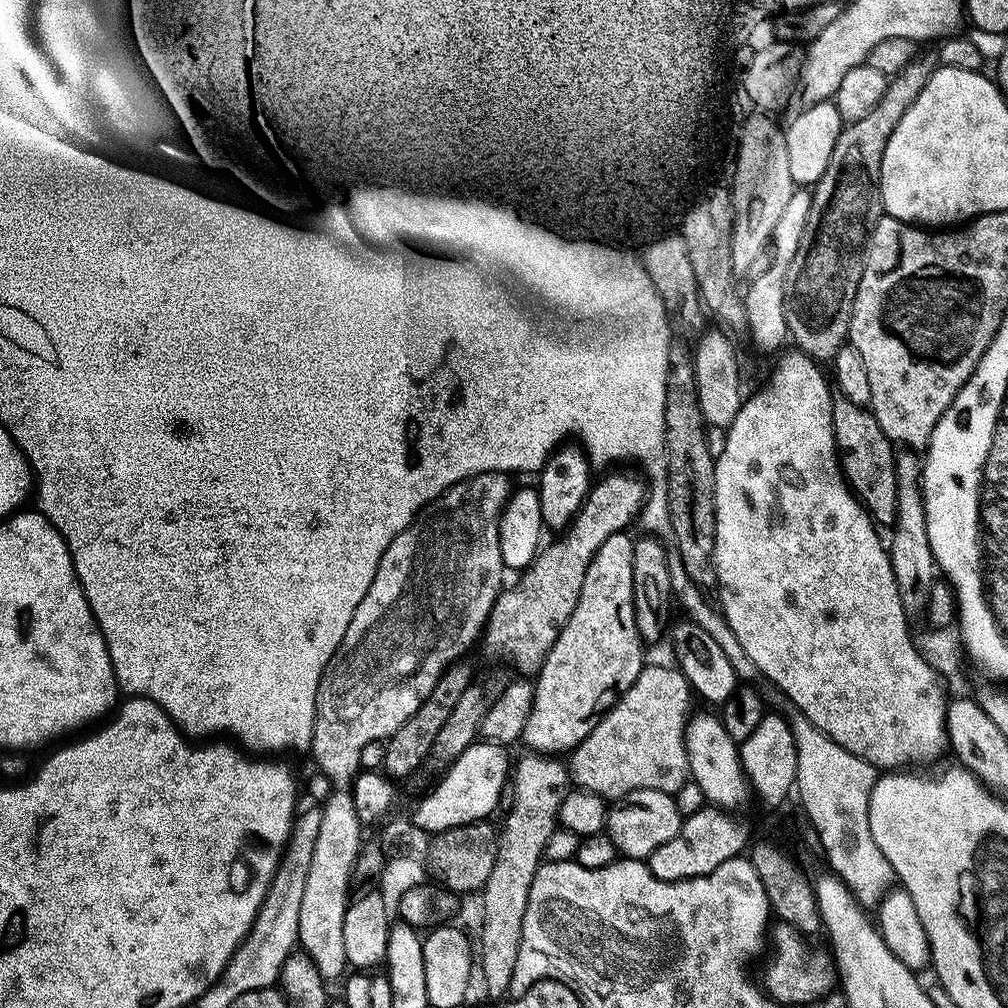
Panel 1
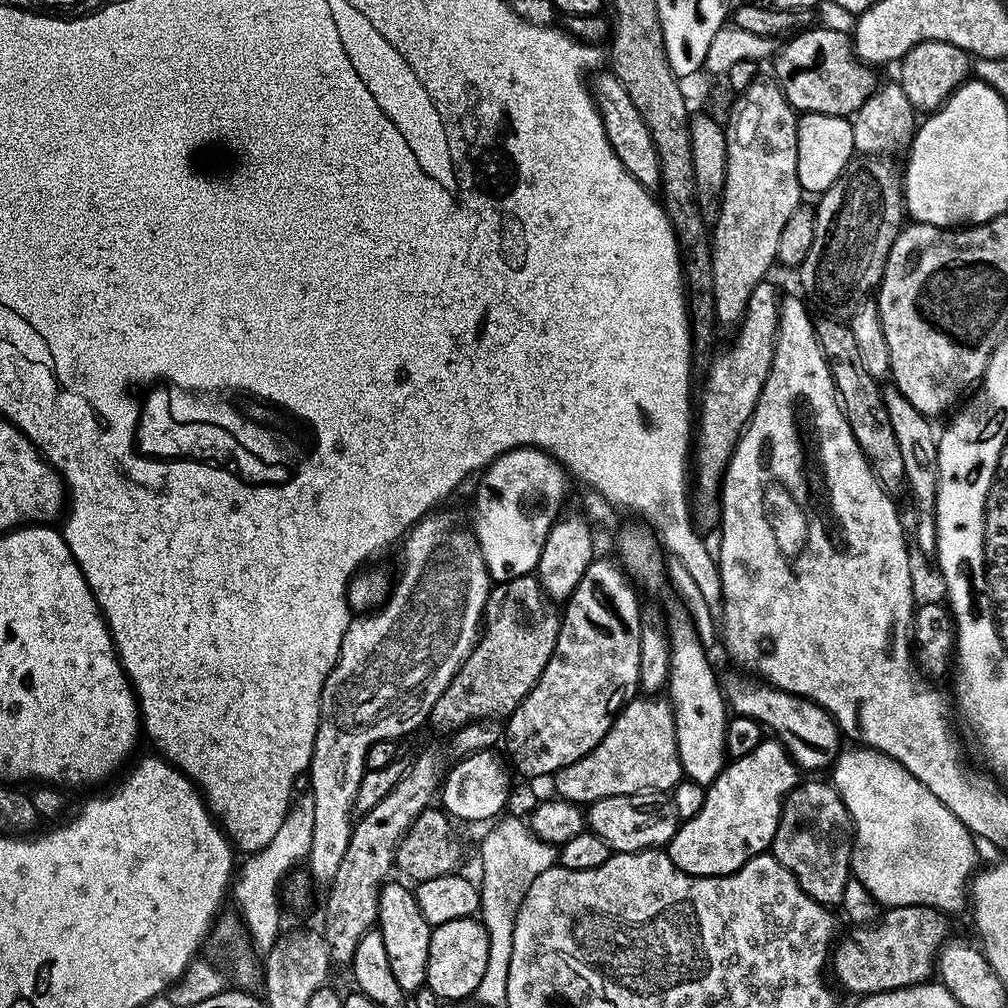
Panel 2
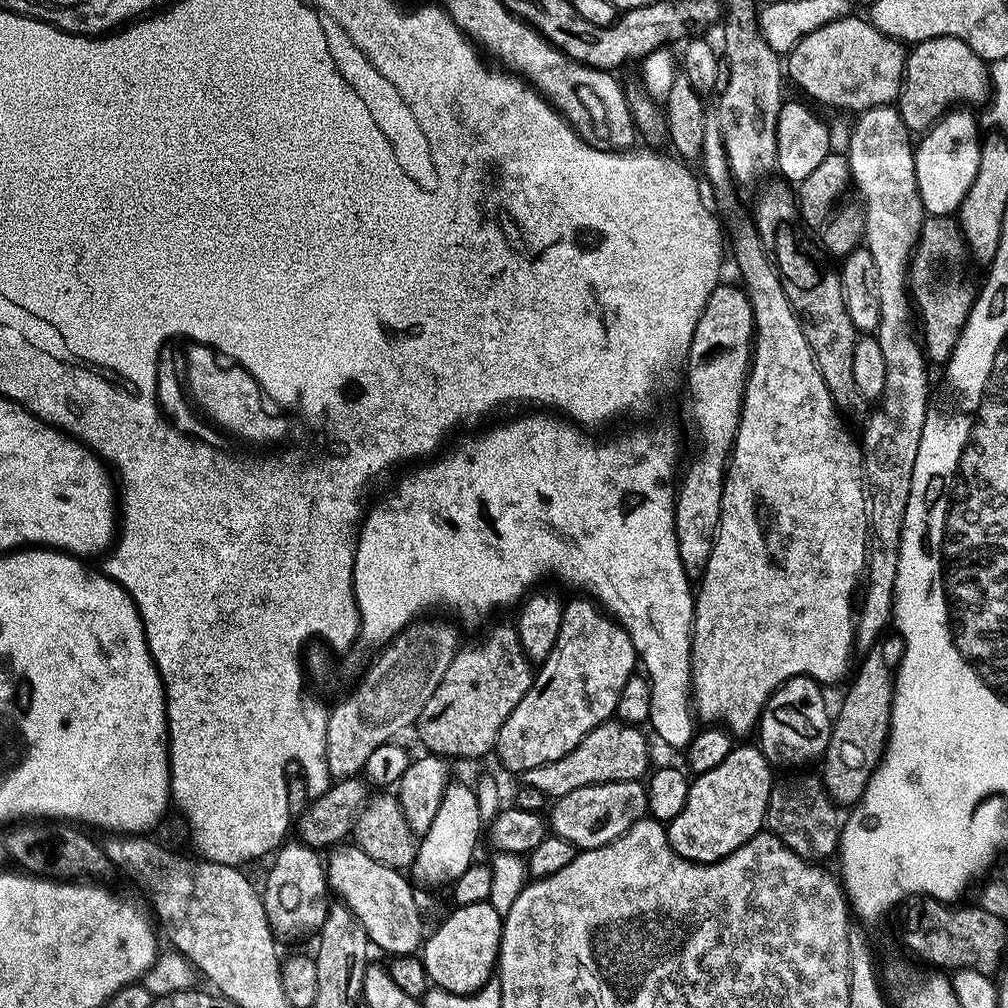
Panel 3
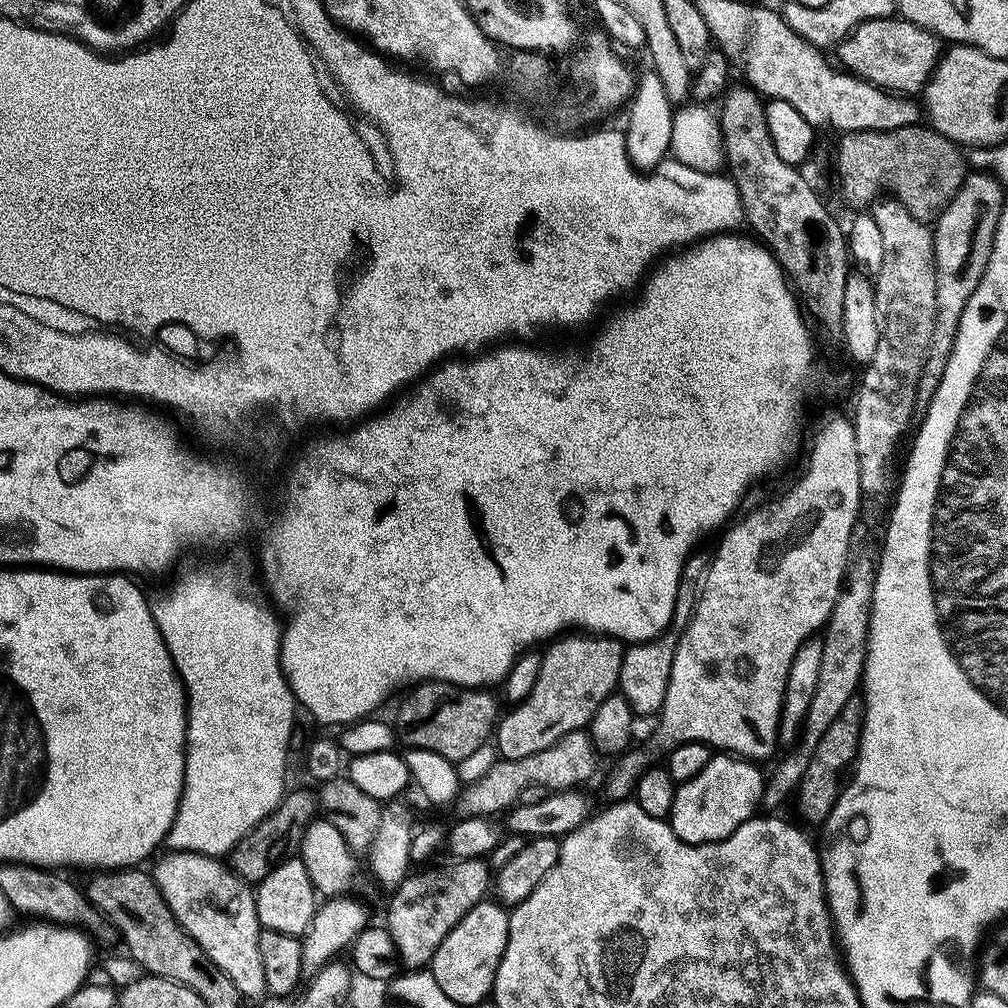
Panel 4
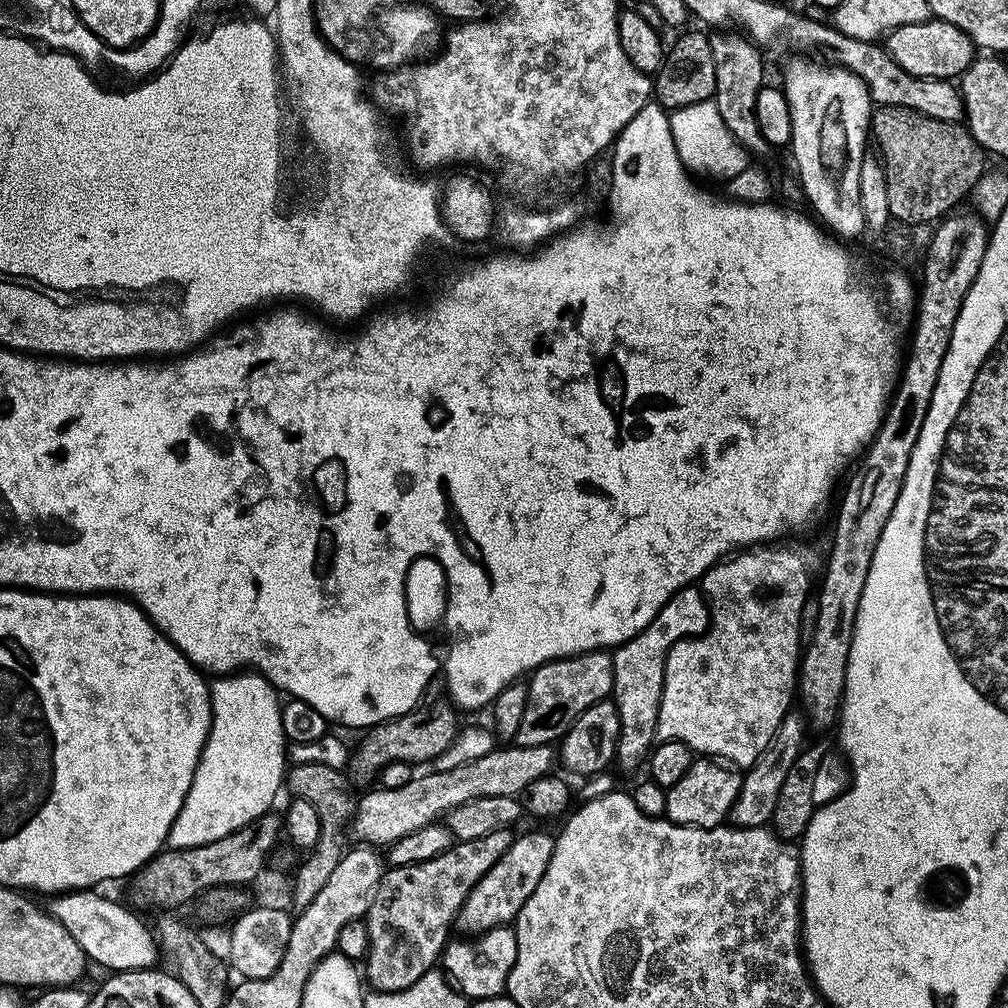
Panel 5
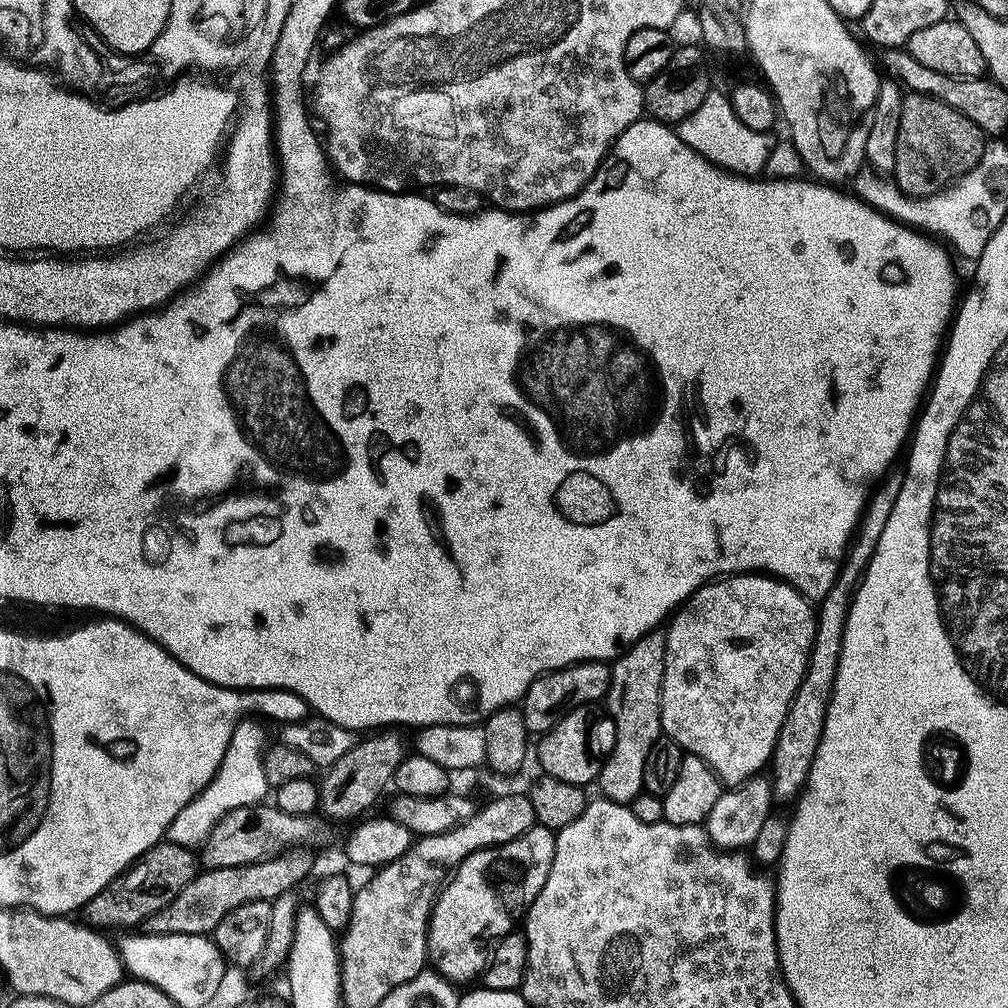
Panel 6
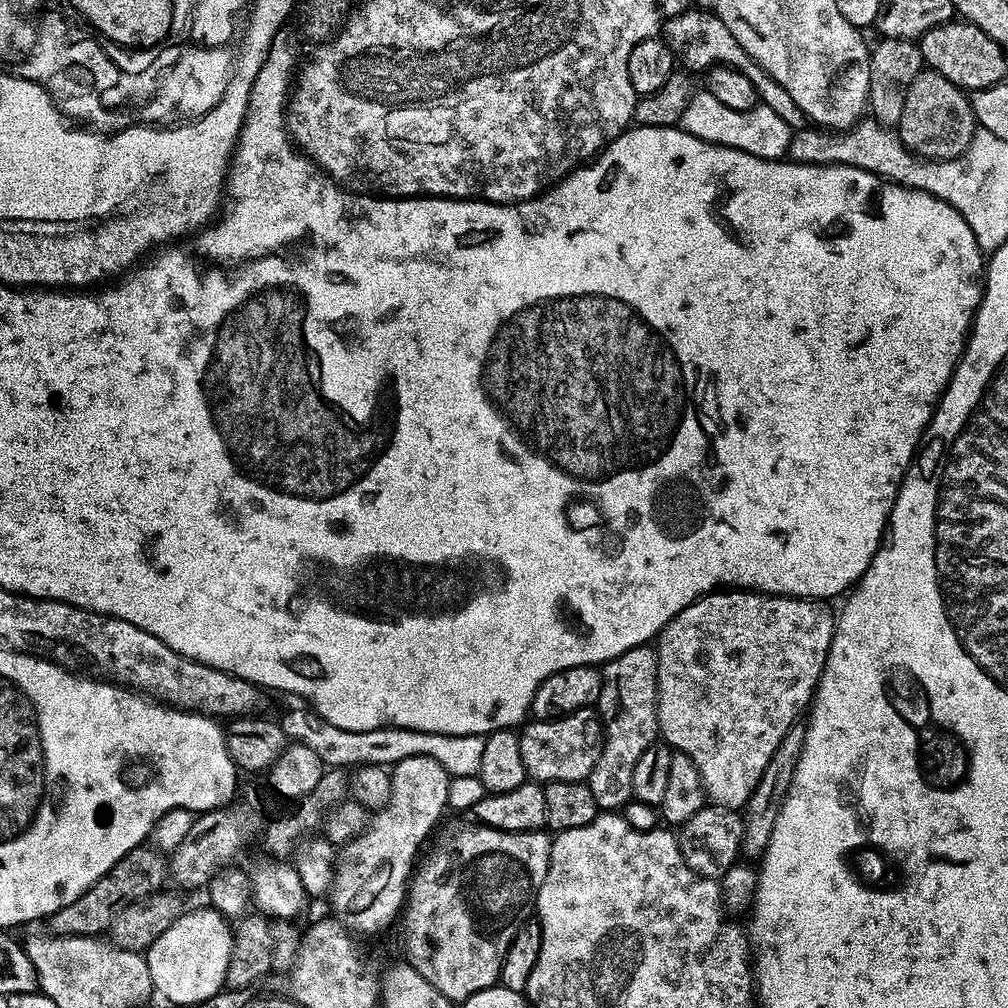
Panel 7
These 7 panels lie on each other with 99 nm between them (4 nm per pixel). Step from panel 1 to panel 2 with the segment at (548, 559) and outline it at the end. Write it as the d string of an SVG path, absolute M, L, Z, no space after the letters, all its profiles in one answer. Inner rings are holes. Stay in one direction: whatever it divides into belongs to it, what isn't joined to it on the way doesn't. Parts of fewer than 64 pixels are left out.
M535 575L493 587L476 648L434 706L431 727L455 734L471 724L507 721L522 707L542 678L558 642L561 617L551 616L548 608L549 601Z

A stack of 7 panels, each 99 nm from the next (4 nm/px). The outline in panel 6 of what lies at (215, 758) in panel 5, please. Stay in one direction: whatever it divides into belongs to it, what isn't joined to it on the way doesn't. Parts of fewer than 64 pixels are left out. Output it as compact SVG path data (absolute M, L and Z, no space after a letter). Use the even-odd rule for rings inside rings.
M241 723L236 729L226 758L208 789L194 802L190 802L190 806L186 806L170 826L167 839L171 843L183 848L199 849L207 845L209 834L231 813L243 808L254 808L267 801L264 799L270 793L270 785L266 776L266 749L270 741L262 729L248 723Z

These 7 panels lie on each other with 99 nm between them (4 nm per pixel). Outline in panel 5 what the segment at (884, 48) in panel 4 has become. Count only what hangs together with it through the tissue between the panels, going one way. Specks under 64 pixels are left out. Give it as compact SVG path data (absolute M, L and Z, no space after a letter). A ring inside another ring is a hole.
M927 20L918 26L902 26L902 30L894 30L887 37L886 51L888 55L906 70L906 74L914 74L914 78L930 78L931 80L959 81L970 70L970 66L978 59L978 48L971 37L958 26L950 26L950 22Z

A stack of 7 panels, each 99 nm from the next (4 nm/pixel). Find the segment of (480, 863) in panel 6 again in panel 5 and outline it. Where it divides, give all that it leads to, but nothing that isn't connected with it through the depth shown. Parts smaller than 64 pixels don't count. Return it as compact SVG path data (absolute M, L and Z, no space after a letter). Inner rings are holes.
M532 832L513 843L512 849L505 854L502 862L490 870L478 882L478 886L470 894L470 898L464 903L464 909L460 911L458 928L469 932L469 937L476 938L486 932L493 932L496 928L506 928L515 925L520 912L530 902L534 890L546 878L546 870L554 858L556 849L555 839L544 832Z

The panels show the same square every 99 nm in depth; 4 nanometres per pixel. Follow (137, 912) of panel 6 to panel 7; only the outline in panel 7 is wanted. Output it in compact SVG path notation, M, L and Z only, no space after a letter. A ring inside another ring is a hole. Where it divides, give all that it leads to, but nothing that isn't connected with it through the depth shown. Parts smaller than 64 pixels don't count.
M141 846L134 849L129 856L122 858L110 874L106 874L78 902L70 902L62 910L58 910L46 921L47 931L53 936L66 938L104 938L111 933L112 927L124 911L135 903L149 899L156 892L165 891L169 883L169 857L152 846Z

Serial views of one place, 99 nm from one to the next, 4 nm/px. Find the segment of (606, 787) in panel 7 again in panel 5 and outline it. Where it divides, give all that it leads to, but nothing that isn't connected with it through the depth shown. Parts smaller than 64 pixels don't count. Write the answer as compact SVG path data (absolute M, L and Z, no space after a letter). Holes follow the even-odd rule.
M689 586L680 589L670 602L630 642L621 644L615 649L614 686L612 696L620 715L620 740L616 743L616 760L628 772L636 772L645 767L651 757L653 748L658 743L660 730L660 707L666 686L666 662L670 658L670 650L679 640L705 636L712 627L712 610L701 589Z

